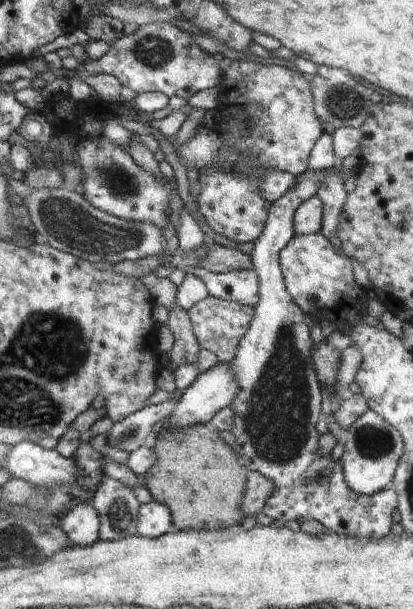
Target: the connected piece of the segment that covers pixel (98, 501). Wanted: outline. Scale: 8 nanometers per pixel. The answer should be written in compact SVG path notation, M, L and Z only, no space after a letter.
M103 476L93 493L91 504L98 512L101 540L118 541L136 534L138 510L142 504L131 487Z

